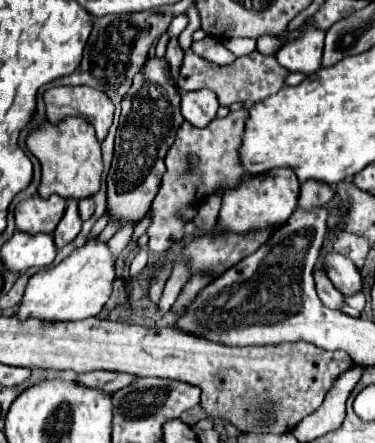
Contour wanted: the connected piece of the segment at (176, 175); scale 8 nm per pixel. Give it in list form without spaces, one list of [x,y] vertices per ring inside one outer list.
[[[248,110],[230,112],[226,118],[214,118],[206,128],[196,128],[190,122],[184,122],[176,134],[174,144],[166,154],[166,174],[162,178],[160,190],[152,202],[150,212],[150,226],[148,234],[148,248],[154,254],[162,254],[170,250],[176,242],[186,238],[184,226],[190,222],[186,220],[180,210],[192,206],[198,198],[208,198],[214,192],[234,190],[244,180],[244,168],[238,160],[238,146],[244,122],[248,118]]]

